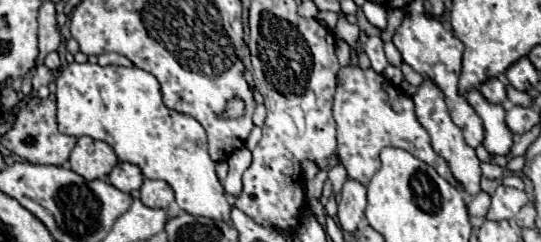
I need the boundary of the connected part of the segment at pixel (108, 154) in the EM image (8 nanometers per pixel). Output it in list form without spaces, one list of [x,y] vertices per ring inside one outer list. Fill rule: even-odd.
[[[80,137],[70,153],[70,169],[82,175],[86,181],[106,179],[116,163],[118,157],[114,149],[108,143],[92,137]]]

